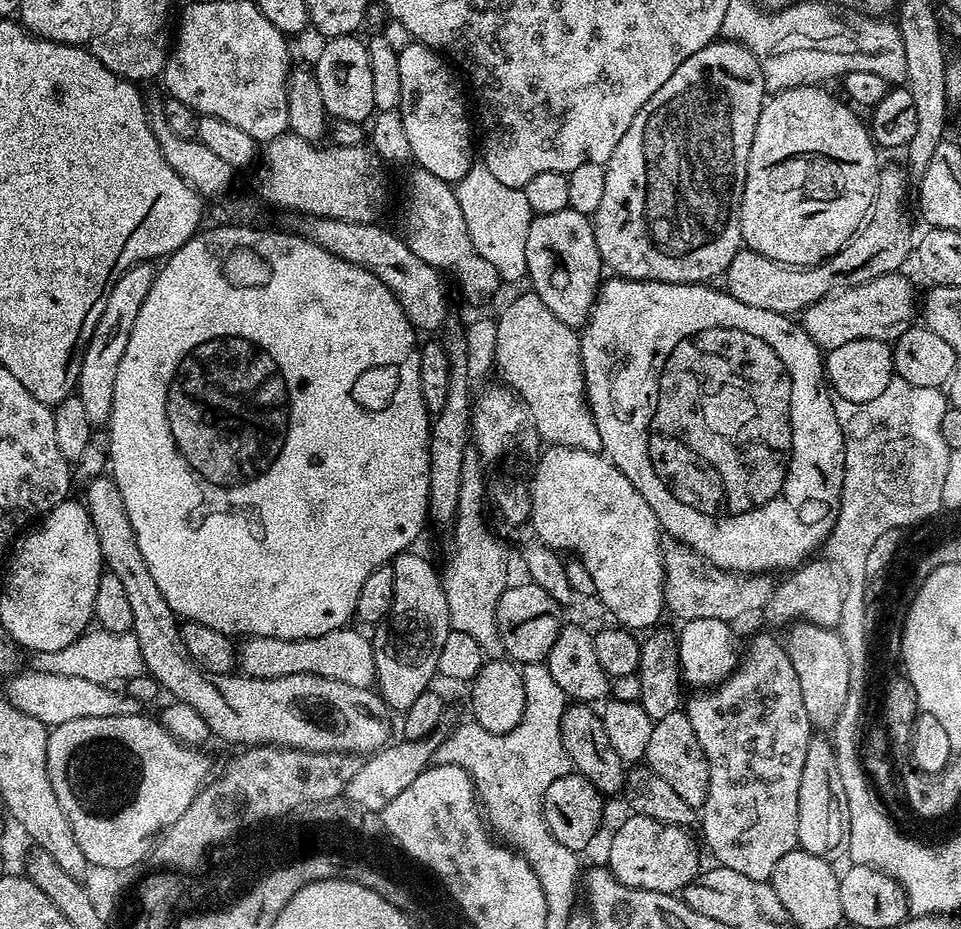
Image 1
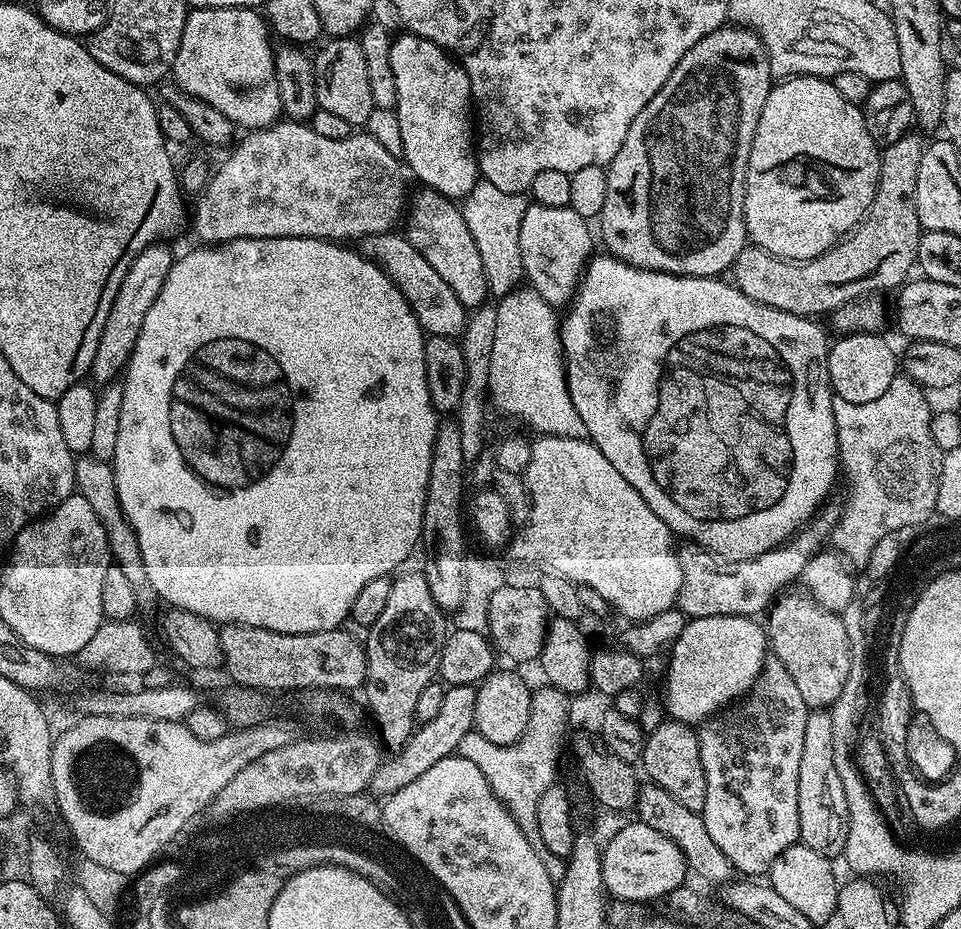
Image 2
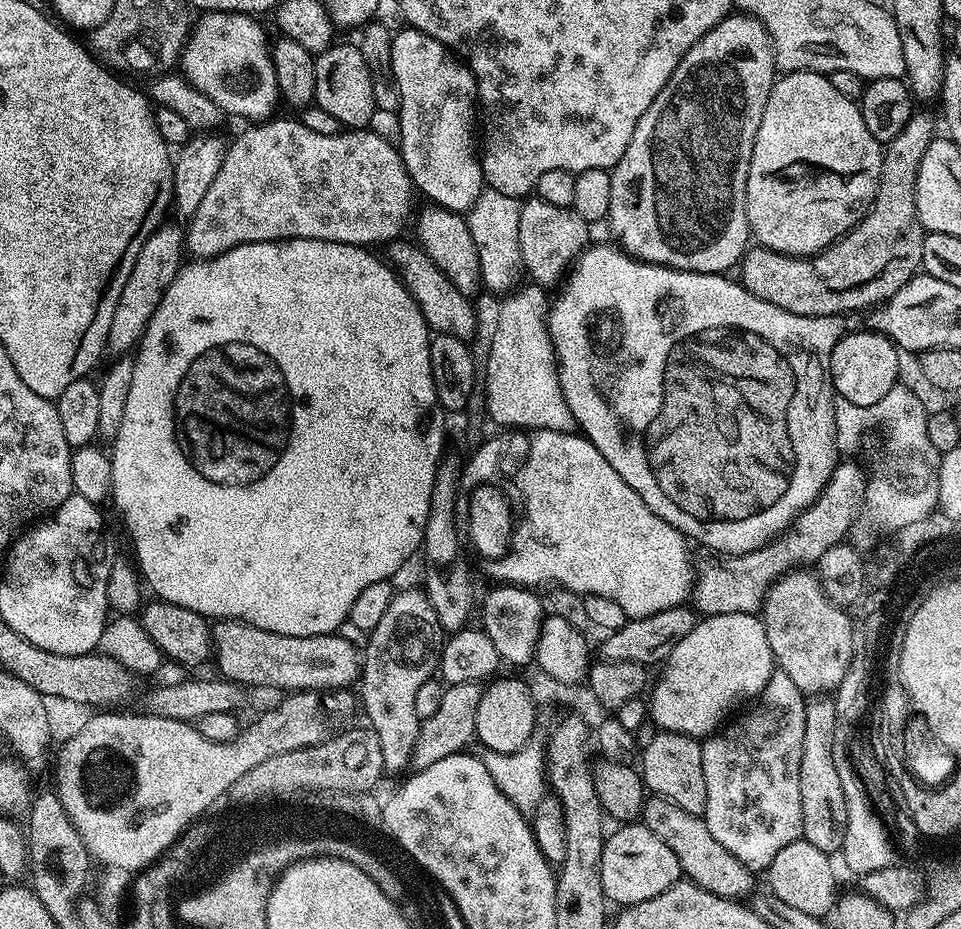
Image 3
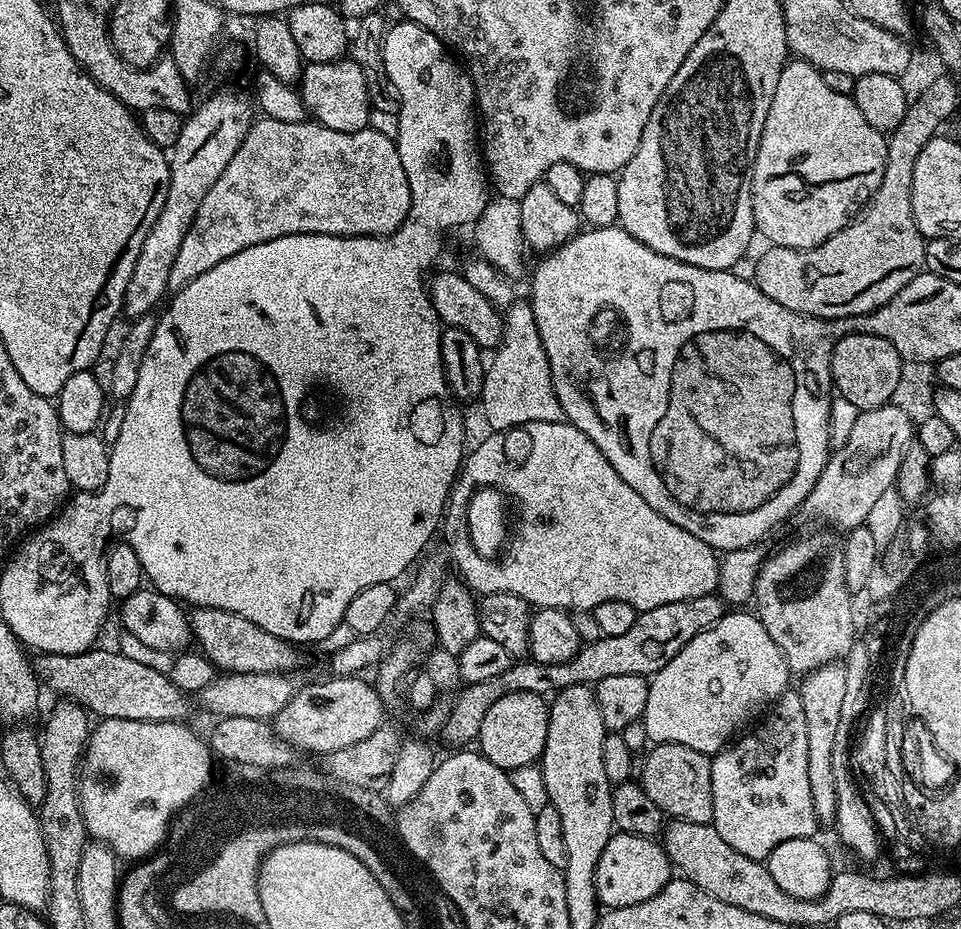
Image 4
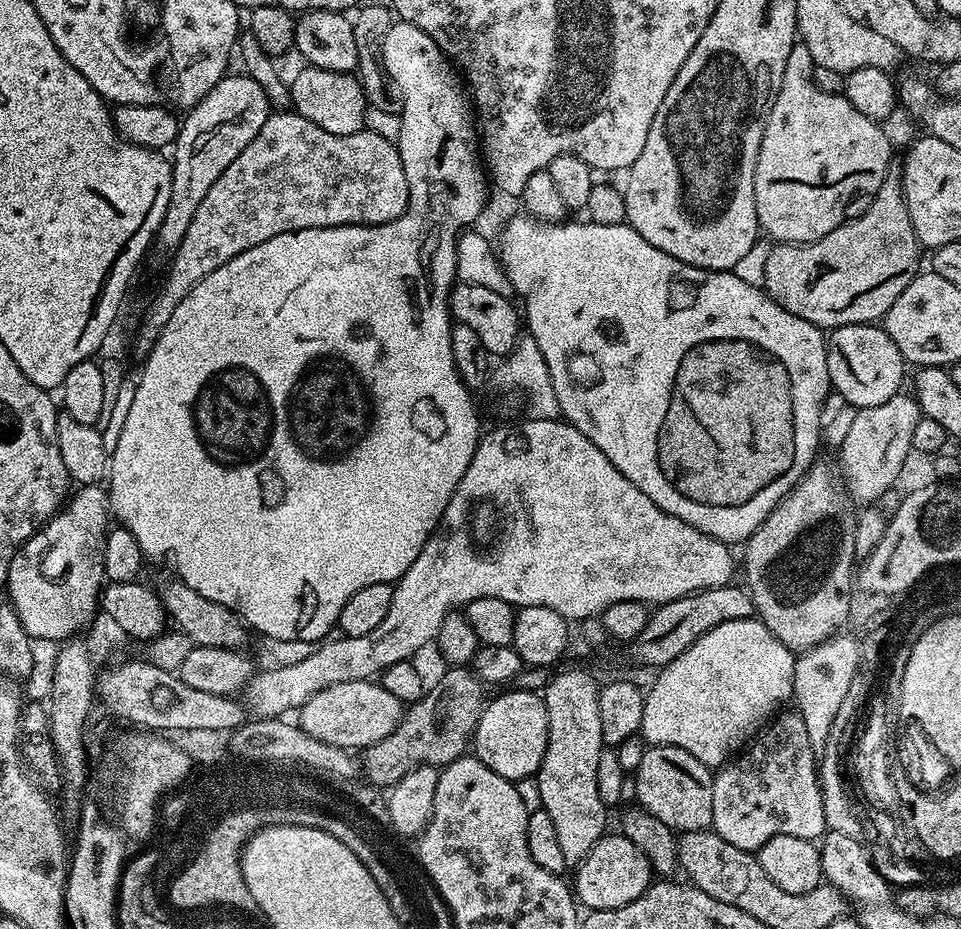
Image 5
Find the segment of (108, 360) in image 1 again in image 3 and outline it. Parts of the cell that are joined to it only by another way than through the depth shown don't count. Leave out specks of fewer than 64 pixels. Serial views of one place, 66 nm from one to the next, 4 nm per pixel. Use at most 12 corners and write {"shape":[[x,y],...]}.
{"shape":[[183,223],[142,242],[108,348],[129,353],[186,260]]}

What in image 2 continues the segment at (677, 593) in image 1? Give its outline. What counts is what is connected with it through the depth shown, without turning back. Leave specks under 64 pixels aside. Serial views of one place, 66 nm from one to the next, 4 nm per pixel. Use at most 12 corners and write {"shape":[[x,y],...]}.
{"shape":[[821,507],[785,543],[725,560],[678,552],[675,607],[693,620],[759,617],[829,543]]}

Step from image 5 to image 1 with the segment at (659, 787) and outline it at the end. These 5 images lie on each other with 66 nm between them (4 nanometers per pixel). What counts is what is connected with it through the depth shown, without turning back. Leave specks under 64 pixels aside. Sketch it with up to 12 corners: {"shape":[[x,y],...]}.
{"shape":[[687,711],[653,723],[644,760],[693,810],[710,766]]}

